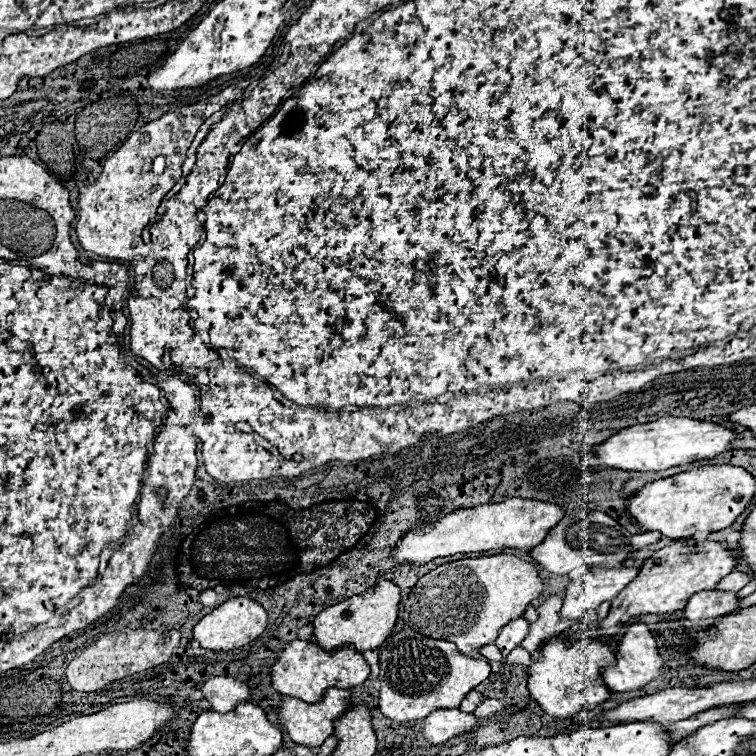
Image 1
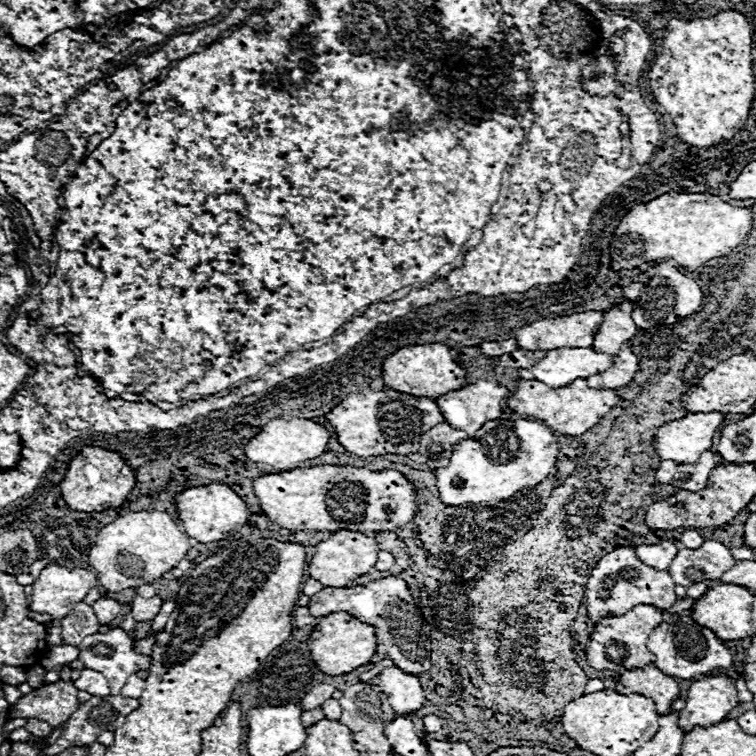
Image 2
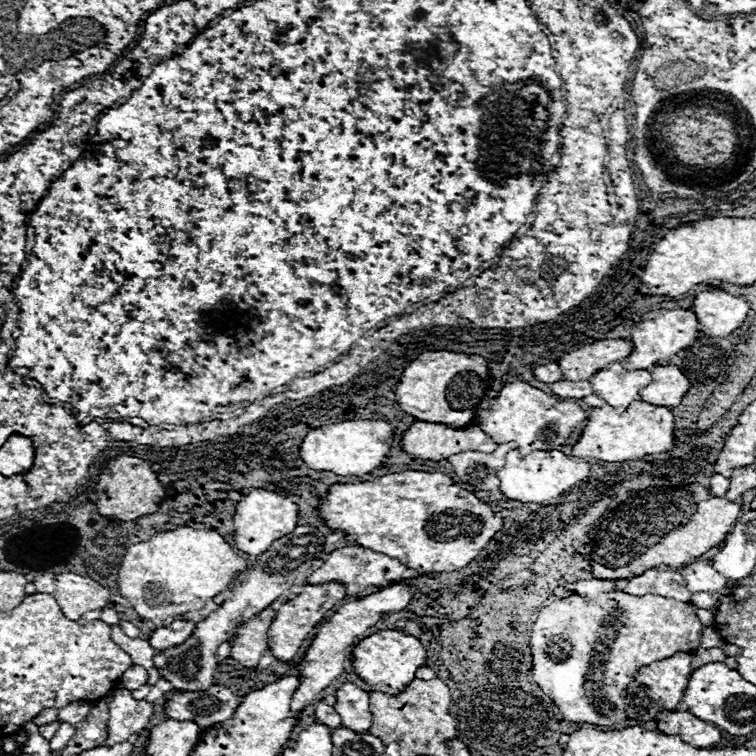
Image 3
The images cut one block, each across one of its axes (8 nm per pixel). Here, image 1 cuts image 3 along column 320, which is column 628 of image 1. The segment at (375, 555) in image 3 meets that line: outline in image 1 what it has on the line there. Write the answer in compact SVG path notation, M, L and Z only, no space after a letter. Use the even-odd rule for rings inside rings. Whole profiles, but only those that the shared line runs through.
M614 566L600 570L586 570L578 578L570 580L564 594L562 618L574 618L576 622L594 622L596 608L616 598L616 594L636 578L638 566Z

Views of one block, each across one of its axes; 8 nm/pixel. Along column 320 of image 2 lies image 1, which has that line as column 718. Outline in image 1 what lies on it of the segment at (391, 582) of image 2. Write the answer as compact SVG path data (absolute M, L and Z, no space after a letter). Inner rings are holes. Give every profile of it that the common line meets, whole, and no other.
M702 590L700 594L694 594L684 614L688 620L706 620L706 618L718 618L738 608L742 598L736 596L736 592L720 592L720 590Z

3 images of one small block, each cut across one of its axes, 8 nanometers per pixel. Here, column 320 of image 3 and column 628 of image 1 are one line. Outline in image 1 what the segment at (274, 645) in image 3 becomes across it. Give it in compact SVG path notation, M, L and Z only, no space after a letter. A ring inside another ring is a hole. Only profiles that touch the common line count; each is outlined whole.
M690 538L664 546L644 562L638 576L612 600L608 618L600 620L602 636L614 636L626 622L642 614L670 614L676 610L684 610L692 594L712 590L724 576L734 572L736 564L736 550L720 542Z

